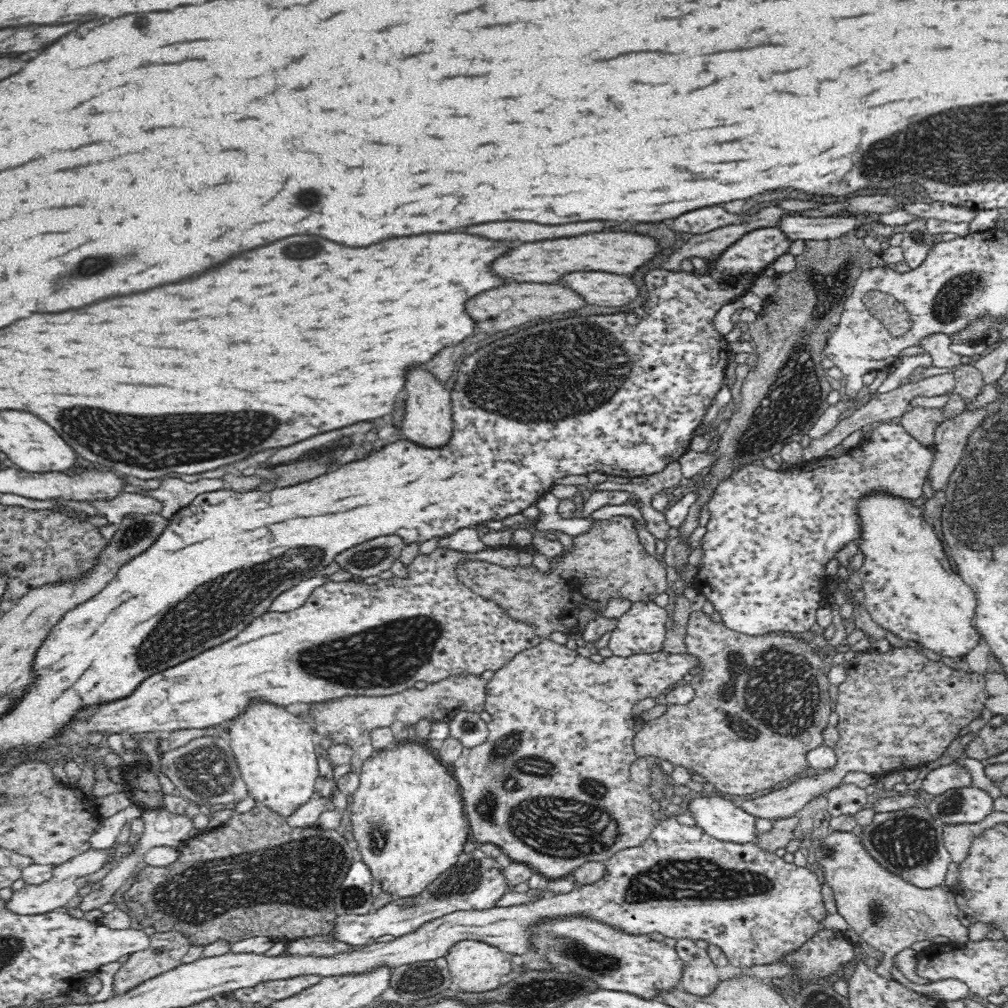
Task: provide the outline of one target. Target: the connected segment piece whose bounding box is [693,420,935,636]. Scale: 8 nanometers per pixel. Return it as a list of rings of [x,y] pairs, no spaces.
[[[891,420],[877,424],[870,439],[862,441],[856,448],[848,450],[836,458],[824,456],[812,463],[799,464],[785,471],[770,470],[763,467],[761,463],[742,466],[739,471],[733,474],[733,477],[723,480],[716,487],[714,494],[708,501],[706,508],[710,511],[710,519],[705,526],[707,532],[701,538],[704,555],[698,567],[698,573],[694,578],[693,586],[714,604],[715,610],[718,610],[718,614],[721,616],[721,621],[736,632],[750,636],[760,636],[776,632],[806,632],[806,630],[810,630],[814,626],[814,622],[816,622],[816,610],[826,606],[826,604],[831,604],[829,599],[824,597],[825,593],[828,595],[831,592],[829,583],[832,580],[832,578],[824,575],[826,562],[830,558],[834,558],[840,548],[846,546],[852,540],[856,541],[860,536],[860,523],[858,523],[858,515],[854,511],[854,504],[860,502],[860,498],[864,494],[878,492],[878,490],[883,490],[888,494],[891,492],[894,496],[916,500],[923,494],[922,486],[924,486],[924,482],[929,476],[934,457],[935,451],[932,446],[922,445],[902,425],[895,424],[894,420]]]

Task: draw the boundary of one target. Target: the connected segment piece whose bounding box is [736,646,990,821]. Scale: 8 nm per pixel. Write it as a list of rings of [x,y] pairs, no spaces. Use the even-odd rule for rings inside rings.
[[[910,646],[892,647],[888,652],[869,649],[856,653],[852,660],[844,661],[846,679],[838,687],[838,697],[833,702],[833,711],[838,715],[838,742],[832,746],[836,755],[836,764],[832,768],[816,770],[813,775],[796,778],[786,788],[774,790],[766,796],[754,800],[738,800],[736,804],[746,812],[758,818],[778,820],[795,815],[806,804],[815,798],[826,795],[831,789],[843,783],[846,773],[860,771],[881,777],[894,771],[905,771],[907,768],[920,767],[936,760],[958,733],[967,728],[970,722],[982,714],[985,702],[990,698],[985,688],[985,675],[966,673],[952,669],[943,662],[934,662],[922,652]]]

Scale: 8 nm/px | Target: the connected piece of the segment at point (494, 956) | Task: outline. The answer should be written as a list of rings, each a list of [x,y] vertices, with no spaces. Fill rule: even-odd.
[[[460,941],[450,947],[445,956],[452,981],[458,984],[461,992],[485,993],[502,986],[502,977],[512,970],[512,955],[502,952],[499,948],[478,941]]]

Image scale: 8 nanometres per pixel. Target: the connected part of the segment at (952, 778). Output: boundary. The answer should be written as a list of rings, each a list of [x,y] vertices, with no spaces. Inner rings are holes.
[[[958,759],[930,771],[923,780],[923,788],[927,794],[938,797],[948,790],[972,787],[970,771],[959,764]]]

